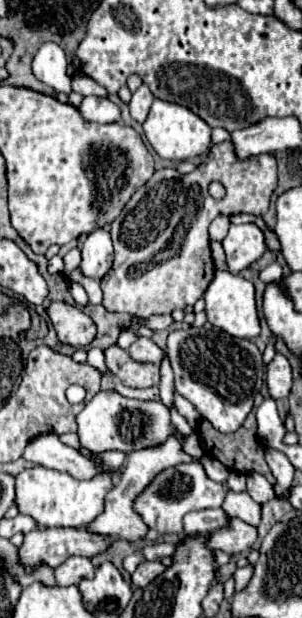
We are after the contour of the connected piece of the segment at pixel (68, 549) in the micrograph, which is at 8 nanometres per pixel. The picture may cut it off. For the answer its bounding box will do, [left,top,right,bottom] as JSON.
[19,528,109,572]

